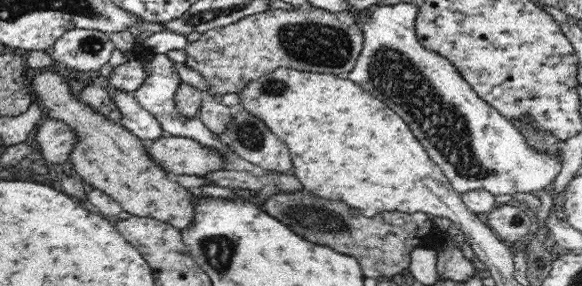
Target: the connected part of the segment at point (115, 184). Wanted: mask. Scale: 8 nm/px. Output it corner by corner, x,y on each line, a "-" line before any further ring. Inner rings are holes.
43,70
41,75
38,73
34,78
33,84
35,92
49,110
49,117
53,116
69,124
78,135
69,162
76,177
110,195
120,203
122,211
135,217
167,222
180,232
193,226
198,194
185,190
170,174
151,161
141,139
118,121
109,120
77,102
77,97
71,96
69,85
57,73

